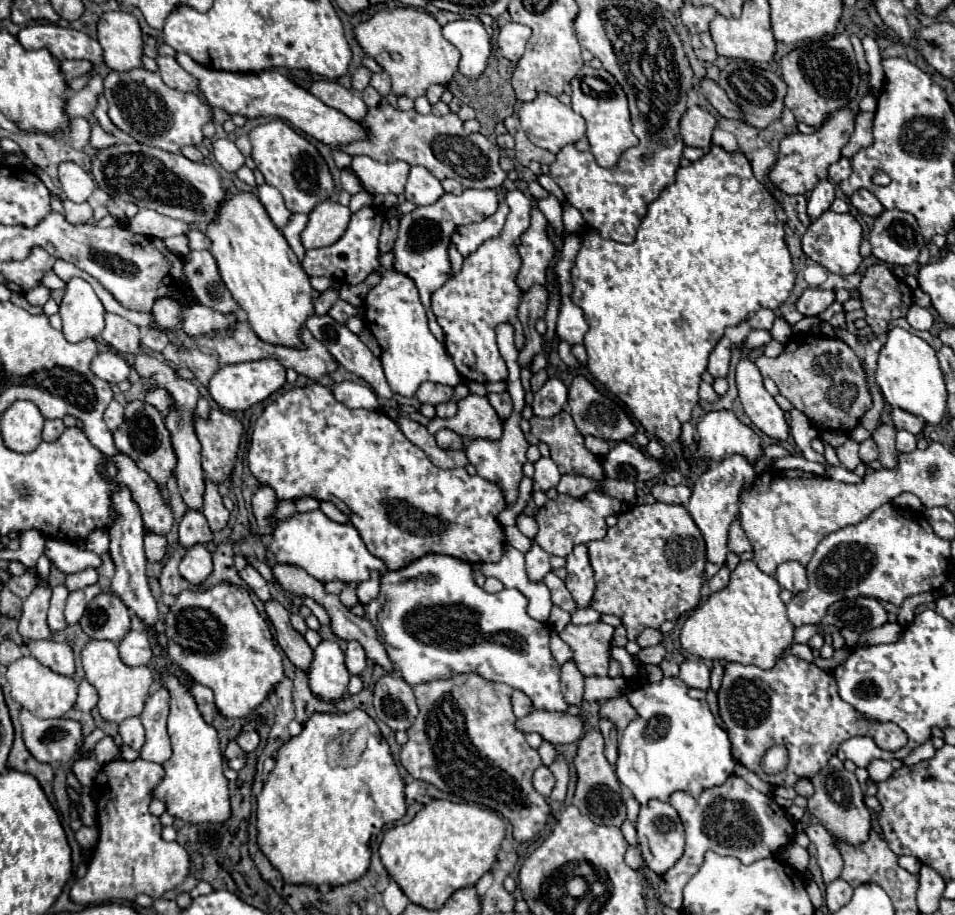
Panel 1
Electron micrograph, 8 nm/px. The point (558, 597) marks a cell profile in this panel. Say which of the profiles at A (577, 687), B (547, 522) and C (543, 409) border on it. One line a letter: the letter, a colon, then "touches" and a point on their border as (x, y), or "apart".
A: apart
B: apart
C: apart

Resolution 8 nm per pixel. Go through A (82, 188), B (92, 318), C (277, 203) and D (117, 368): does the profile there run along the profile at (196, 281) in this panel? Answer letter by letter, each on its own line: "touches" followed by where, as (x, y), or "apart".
A: apart
B: apart
C: apart
D: apart

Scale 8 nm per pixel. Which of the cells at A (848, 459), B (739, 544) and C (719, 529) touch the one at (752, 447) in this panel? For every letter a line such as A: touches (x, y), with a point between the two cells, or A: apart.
A: apart
B: apart
C: touches (734, 454)

